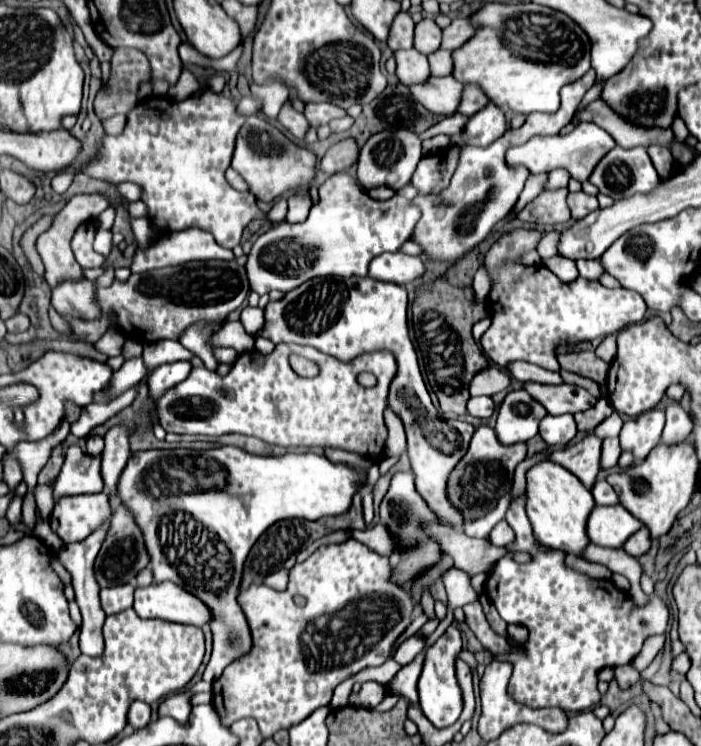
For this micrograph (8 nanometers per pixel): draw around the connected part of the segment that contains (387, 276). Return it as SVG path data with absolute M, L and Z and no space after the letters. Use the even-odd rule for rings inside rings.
M382 253L370 265L370 277L390 283L414 283L426 273L424 261L406 253Z

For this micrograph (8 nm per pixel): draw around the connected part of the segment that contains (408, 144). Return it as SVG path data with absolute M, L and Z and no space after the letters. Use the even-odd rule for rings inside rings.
M394 129L394 131L374 133L360 149L358 181L364 189L386 185L386 187L398 191L410 183L412 173L416 171L416 165L420 159L422 159L422 139L418 133L412 133L410 129Z

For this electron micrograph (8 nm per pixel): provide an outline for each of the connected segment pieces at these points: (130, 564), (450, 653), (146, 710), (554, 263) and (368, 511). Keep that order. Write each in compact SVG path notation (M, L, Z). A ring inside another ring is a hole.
M118 505L118 509L112 515L112 525L108 531L108 537L96 557L96 579L100 587L114 587L114 585L124 585L124 583L136 583L136 575L148 567L150 557L144 545L144 537L140 533L140 527L136 525L130 509L126 505Z
M452 623L446 633L426 651L426 659L424 659L424 669L422 675L418 679L418 693L420 693L420 709L424 711L426 719L436 727L436 729L444 729L450 727L458 721L462 709L464 709L464 701L462 701L462 689L458 685L456 679L456 669L454 669L454 661L456 655L462 649L462 637L456 623Z
M134 701L128 711L128 723L134 729L144 729L144 725L150 723L150 715L152 715L152 711L144 701Z
M552 257L552 259L546 259L544 265L558 277L562 279L564 283L570 283L578 277L578 269L576 269L576 263L572 259L562 259L562 257Z
M364 495L362 498L363 517L367 527L369 527L374 518L373 495Z

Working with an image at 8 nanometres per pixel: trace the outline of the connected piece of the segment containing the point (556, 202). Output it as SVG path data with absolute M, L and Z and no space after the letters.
M558 189L558 191L542 191L532 203L526 205L526 209L518 215L522 223L532 223L532 225L556 225L556 223L566 223L570 219L570 209L566 203L568 189Z

